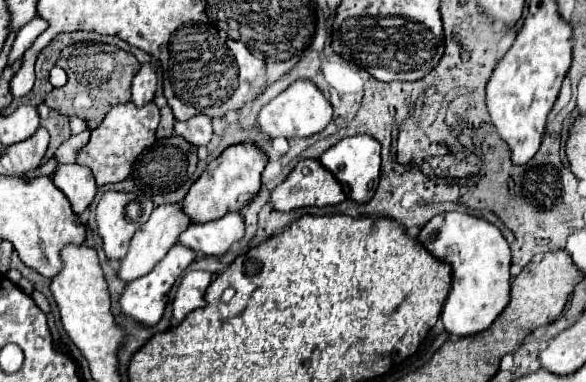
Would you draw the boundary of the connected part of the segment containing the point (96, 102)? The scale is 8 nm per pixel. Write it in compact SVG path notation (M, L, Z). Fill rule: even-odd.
M80 42L66 46L56 64L66 70L68 84L64 88L48 92L44 102L62 116L84 118L90 130L94 130L102 122L108 110L112 110L118 104L126 104L130 100L132 78L140 70L140 62L130 52L124 52L112 44L102 42ZM106 54L110 54L114 60L114 70L110 72L108 80L106 80Z

